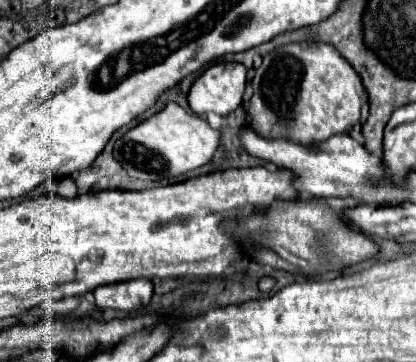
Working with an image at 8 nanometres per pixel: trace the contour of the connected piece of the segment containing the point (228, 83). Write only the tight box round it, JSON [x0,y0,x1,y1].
[187,62,247,114]

